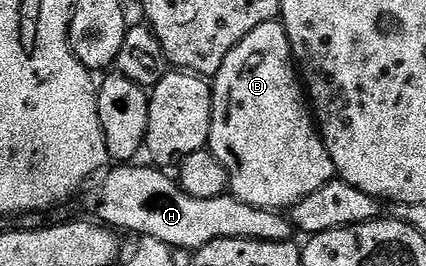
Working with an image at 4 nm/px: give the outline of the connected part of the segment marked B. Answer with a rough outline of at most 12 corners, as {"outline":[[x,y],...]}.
{"outline":[[279,19],[212,84],[231,195],[290,210],[337,179]]}

